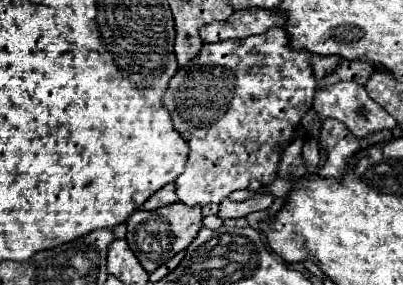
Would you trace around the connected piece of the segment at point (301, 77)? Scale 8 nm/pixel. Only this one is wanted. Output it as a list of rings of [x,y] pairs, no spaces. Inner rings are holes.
[[[273,26],[263,34],[243,40],[205,44],[187,68],[177,70],[163,96],[163,106],[171,114],[173,128],[189,144],[185,172],[175,180],[179,202],[187,206],[219,204],[233,190],[247,188],[251,178],[257,178],[261,184],[271,184],[277,178],[283,146],[291,142],[295,126],[311,108],[313,96],[315,76],[311,70],[311,54],[307,50],[293,50],[281,26]]]

